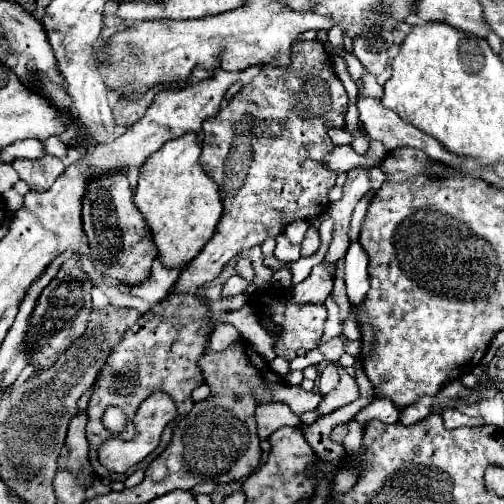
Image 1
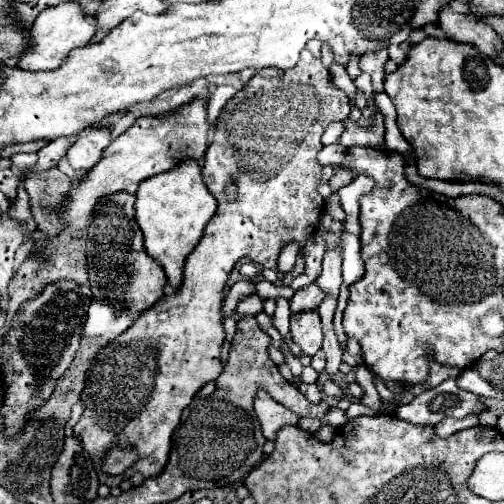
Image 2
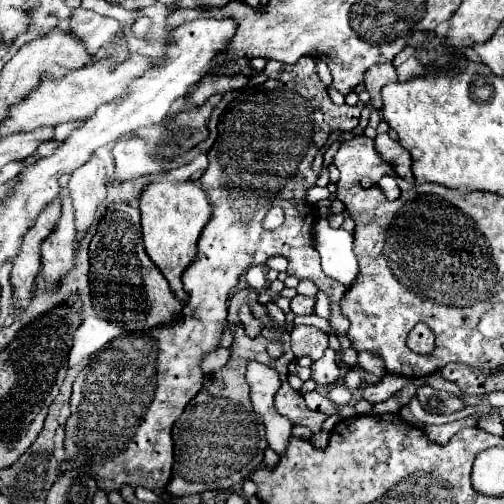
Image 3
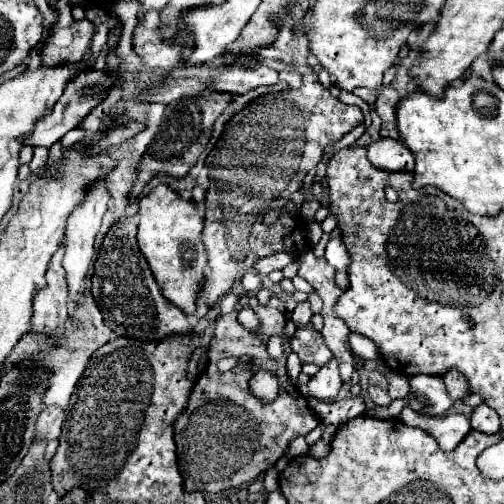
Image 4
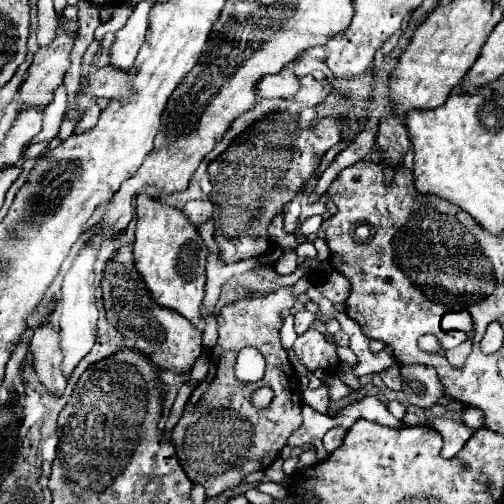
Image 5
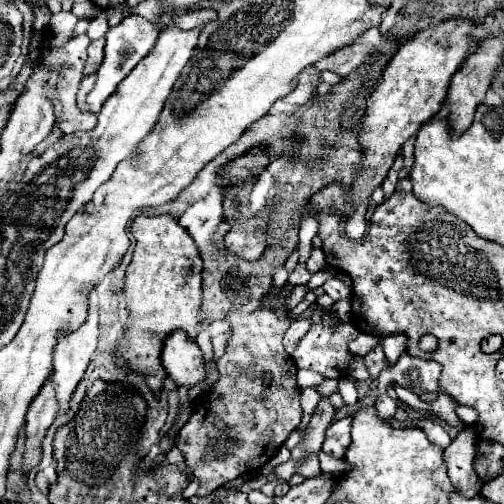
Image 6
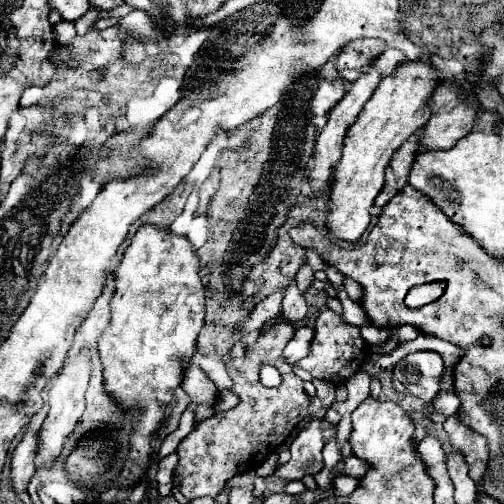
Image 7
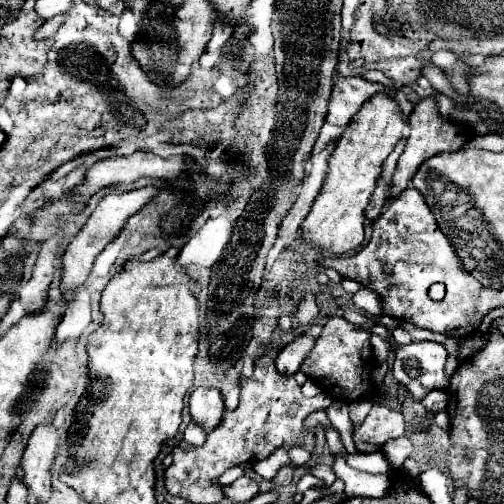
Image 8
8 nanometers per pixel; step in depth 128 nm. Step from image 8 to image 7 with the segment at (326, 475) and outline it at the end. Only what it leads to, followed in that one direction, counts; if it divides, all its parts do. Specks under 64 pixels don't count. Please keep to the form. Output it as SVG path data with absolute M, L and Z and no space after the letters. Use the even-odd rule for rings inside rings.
M324 418L308 422L302 432L294 438L290 444L290 462L282 464L276 470L276 476L280 476L286 482L300 480L306 474L316 474L324 468L322 462L322 448L324 448L324 438L322 438L322 422Z

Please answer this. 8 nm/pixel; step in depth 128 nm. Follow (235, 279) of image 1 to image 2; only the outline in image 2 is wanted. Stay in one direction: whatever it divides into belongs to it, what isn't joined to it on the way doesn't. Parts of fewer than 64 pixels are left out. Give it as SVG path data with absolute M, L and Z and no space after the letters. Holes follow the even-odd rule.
M238 280L236 284L230 286L230 290L224 296L224 304L238 304L244 296L254 292L254 284L250 280Z

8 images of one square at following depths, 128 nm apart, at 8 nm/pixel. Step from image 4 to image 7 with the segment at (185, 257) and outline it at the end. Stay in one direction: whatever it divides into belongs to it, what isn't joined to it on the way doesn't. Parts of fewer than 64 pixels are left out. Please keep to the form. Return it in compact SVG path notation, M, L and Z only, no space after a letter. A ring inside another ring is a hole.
M142 224L116 268L116 292L112 298L110 328L98 340L104 364L104 388L126 410L136 408L138 416L130 438L130 454L124 474L114 486L126 480L138 482L150 464L150 436L164 420L166 406L174 400L172 390L180 386L184 360L196 346L196 336L204 324L206 288L198 276L198 256L186 236L176 236L154 224Z

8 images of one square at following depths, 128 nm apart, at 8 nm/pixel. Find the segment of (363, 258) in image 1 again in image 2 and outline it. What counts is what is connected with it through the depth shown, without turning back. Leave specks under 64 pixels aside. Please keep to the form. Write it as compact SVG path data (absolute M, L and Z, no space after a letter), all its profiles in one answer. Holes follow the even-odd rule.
M344 232L342 236L342 278L344 278L344 284L350 286L354 282L358 282L362 276L364 276L364 262L362 262L362 256L360 256L360 240L358 236L354 234L348 234Z

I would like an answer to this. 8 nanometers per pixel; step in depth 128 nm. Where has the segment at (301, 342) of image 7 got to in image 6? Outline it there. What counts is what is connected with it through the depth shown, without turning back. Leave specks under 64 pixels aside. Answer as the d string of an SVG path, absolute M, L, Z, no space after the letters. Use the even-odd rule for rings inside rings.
M298 318L298 320L294 320L294 322L290 324L290 328L288 328L286 336L284 336L284 348L286 348L288 354L294 352L296 342L298 342L306 332L308 332L310 326L312 326L312 322L310 322L308 318Z

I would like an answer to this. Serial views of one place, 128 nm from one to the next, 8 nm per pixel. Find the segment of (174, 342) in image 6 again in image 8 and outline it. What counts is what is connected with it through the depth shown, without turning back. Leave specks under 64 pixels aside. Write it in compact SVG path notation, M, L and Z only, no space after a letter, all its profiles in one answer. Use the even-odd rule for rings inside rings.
M200 386L190 394L190 414L196 422L204 426L206 432L210 432L224 416L224 400L222 394L214 388Z

